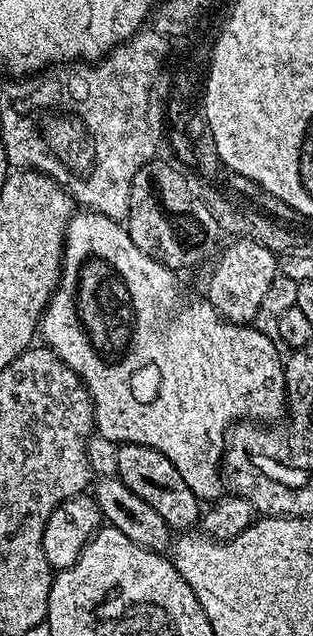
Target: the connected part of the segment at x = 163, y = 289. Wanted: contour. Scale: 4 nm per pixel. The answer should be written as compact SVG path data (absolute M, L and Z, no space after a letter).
M94 212L76 213L70 225L67 226L67 240L63 247L63 269L59 272L59 287L52 294L47 309L43 312L41 338L64 364L73 368L73 372L77 372L77 376L82 378L84 386L91 393L91 403L95 405L95 430L98 437L116 444L124 442L145 444L149 448L157 448L157 452L165 452L165 456L173 460L173 468L181 472L185 484L193 488L193 492L200 500L207 500L207 498L215 500L225 490L225 482L221 477L221 463L225 457L227 431L233 424L244 420L254 420L259 424L275 424L279 417L284 417L287 409L285 362L277 352L277 348L269 344L268 338L261 336L261 332L257 332L254 325L226 321L206 300L190 302L179 291L175 278L176 275L166 266L145 256L145 252L141 252L141 248L133 244L127 227L122 221Z

